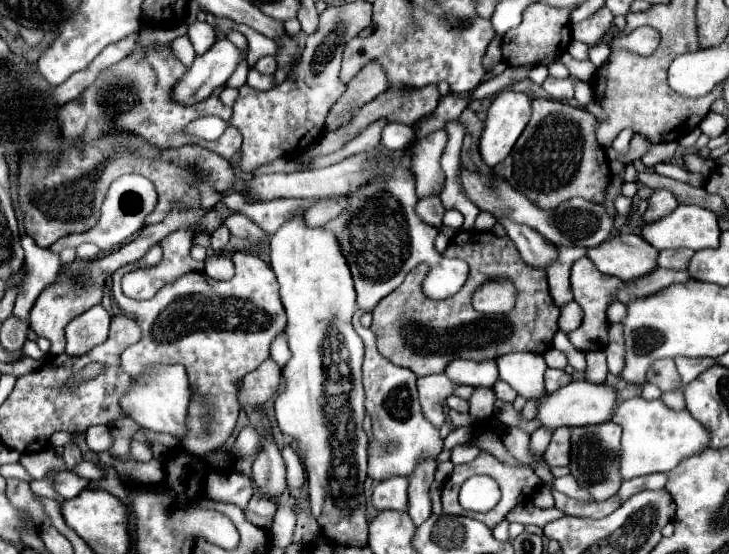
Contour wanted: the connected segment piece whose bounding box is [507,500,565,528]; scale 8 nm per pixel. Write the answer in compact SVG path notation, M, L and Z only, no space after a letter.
M527 500L527 502L519 504L519 506L515 506L507 514L507 520L509 522L519 522L519 524L535 524L535 526L541 526L543 528L545 524L549 524L549 522L561 518L561 516L565 516L565 514L561 510L557 510L557 508L541 510L531 500Z

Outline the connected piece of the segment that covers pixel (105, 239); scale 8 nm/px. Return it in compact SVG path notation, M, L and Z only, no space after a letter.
M121 176L109 188L109 194L107 194L107 198L103 202L103 214L101 214L99 224L93 230L85 232L85 234L71 234L71 236L65 236L65 238L57 240L55 244L49 246L49 250L59 254L63 248L77 248L83 242L93 242L103 252L109 252L109 250L121 246L127 238L131 238L135 232L139 232L143 228L145 216L149 212L153 212L153 208L157 204L155 196L157 196L157 192L155 192L153 184L147 178L141 178L141 176Z

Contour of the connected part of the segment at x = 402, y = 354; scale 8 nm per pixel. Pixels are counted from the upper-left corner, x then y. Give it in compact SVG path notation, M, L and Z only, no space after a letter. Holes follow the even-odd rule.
M461 230L451 238L449 248L443 252L447 258L461 258L469 264L469 278L465 286L457 292L457 296L433 302L423 296L421 282L427 276L429 268L423 264L405 278L405 282L373 310L373 324L371 330L377 336L377 350L381 356L395 356L389 358L389 362L409 368L415 376L429 376L429 374L441 374L449 360L453 358L467 358L467 360L493 360L509 352L535 352L543 354L549 350L551 340L555 336L557 318L559 318L559 306L555 306L551 294L547 276L543 270L533 270L525 262L521 262L521 256L517 254L517 248L513 246L509 236L495 236L491 232L479 232L479 230ZM493 276L511 276L509 280L515 282L519 294L517 294L517 306L513 312L503 316L487 316L481 312L475 312L471 306L471 294L473 290L493 278Z

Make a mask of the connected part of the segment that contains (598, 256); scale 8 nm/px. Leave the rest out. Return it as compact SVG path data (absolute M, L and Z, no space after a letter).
M621 234L605 240L601 246L589 248L587 256L601 272L625 282L651 274L657 268L655 248L637 234Z

